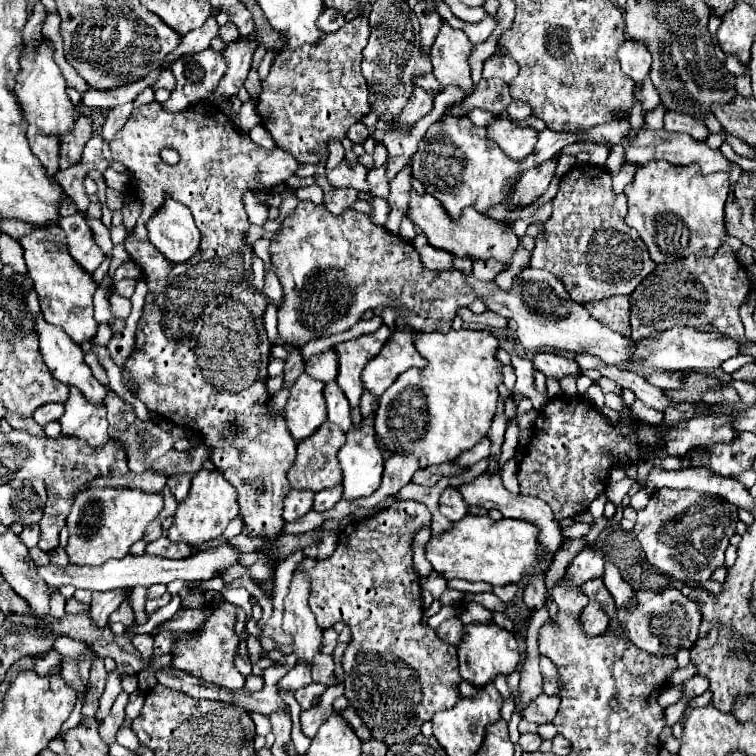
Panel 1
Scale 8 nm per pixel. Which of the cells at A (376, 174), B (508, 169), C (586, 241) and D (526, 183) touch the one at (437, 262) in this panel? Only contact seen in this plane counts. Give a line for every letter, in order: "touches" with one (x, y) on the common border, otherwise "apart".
A: apart
B: apart
C: apart
D: apart

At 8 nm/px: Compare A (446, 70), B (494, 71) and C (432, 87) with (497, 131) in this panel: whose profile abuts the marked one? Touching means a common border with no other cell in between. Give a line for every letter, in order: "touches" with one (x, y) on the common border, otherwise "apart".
A: apart
B: apart
C: apart

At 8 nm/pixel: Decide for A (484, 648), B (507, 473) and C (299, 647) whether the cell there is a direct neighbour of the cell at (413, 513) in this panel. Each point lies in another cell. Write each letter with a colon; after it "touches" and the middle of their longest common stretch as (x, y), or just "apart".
A: touches (458, 664)
B: apart
C: touches (308, 598)

